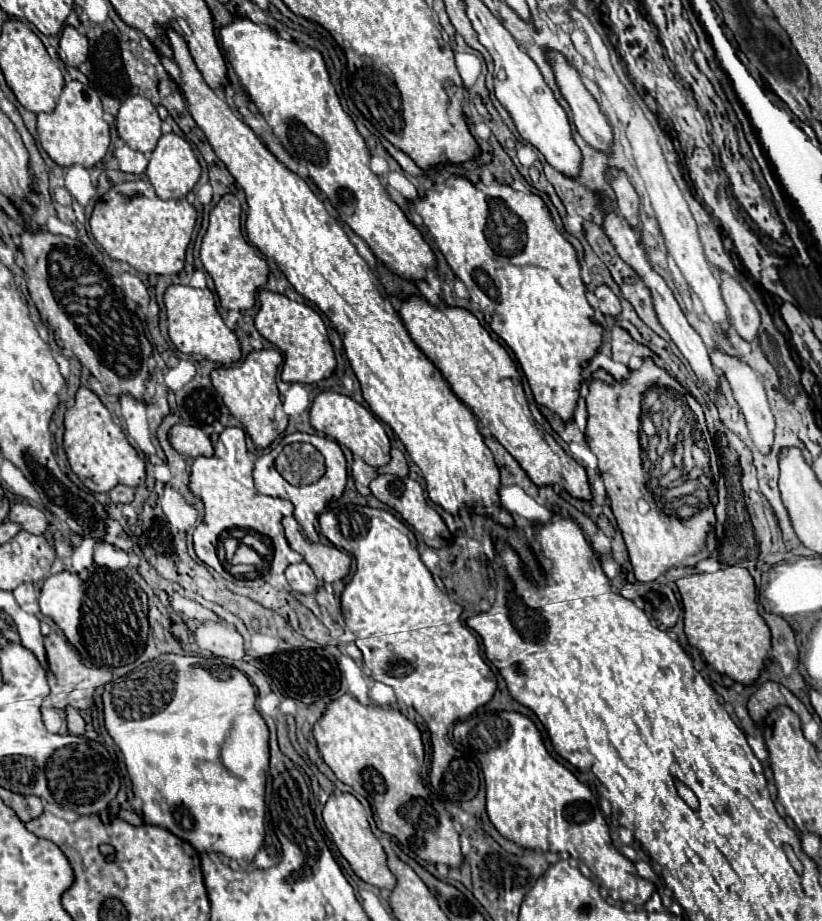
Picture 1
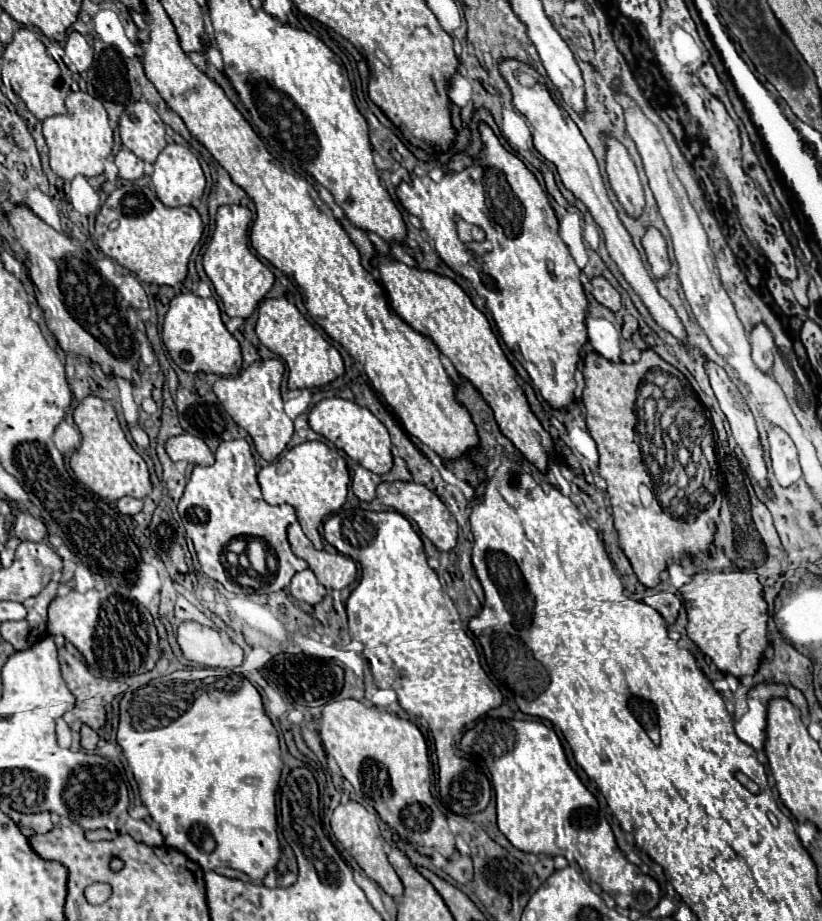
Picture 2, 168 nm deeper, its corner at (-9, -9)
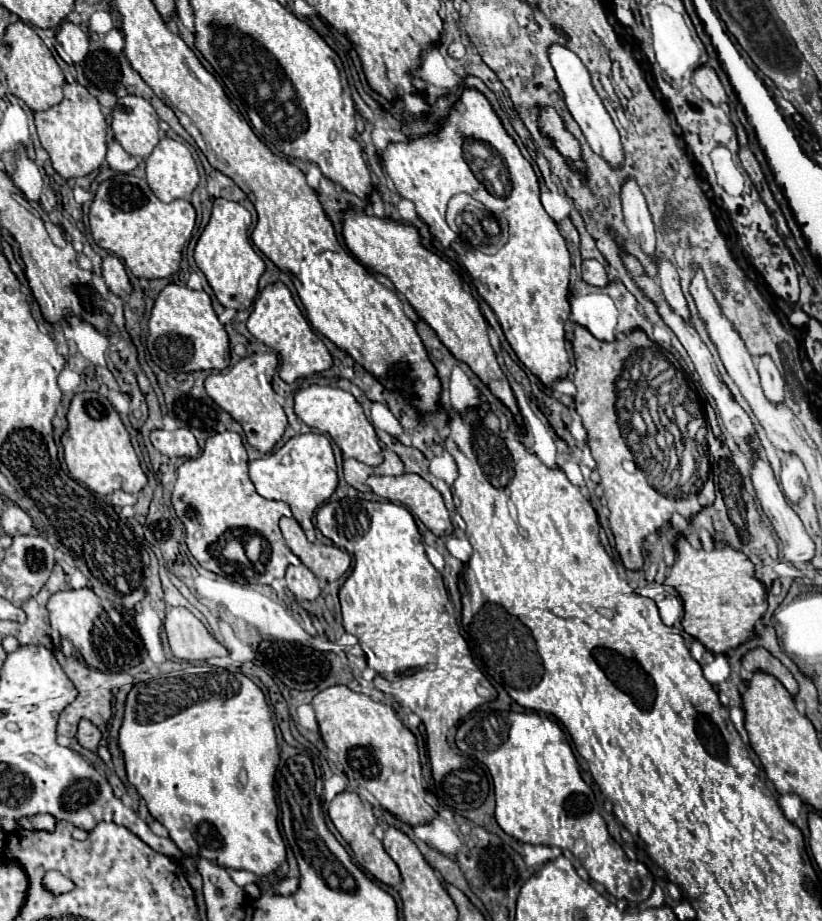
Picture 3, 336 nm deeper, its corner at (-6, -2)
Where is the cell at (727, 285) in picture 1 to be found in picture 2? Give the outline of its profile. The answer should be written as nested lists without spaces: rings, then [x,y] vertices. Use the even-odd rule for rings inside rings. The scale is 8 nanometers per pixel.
[[[758,324],[750,332],[750,342],[752,342],[752,360],[754,360],[754,364],[764,374],[772,374],[774,352],[776,352],[776,344],[774,344],[772,332],[764,324]]]

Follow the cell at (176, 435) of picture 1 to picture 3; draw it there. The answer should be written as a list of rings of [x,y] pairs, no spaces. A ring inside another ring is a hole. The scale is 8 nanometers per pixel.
[[[155,429],[151,433],[151,443],[167,457],[195,457],[199,453],[199,443],[189,429]]]

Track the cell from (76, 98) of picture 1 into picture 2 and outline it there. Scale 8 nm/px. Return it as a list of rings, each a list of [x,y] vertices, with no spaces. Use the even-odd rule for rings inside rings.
[[[72,92],[66,98],[66,114],[44,120],[44,138],[50,154],[50,168],[68,182],[78,174],[86,178],[100,176],[104,172],[104,160],[110,156],[114,144],[112,128],[102,102],[86,92]]]

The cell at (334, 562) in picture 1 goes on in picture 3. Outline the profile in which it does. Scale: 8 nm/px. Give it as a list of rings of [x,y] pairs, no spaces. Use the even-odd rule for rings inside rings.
[[[283,517],[279,525],[287,541],[287,547],[303,561],[303,565],[307,565],[317,575],[317,579],[329,583],[337,581],[351,567],[349,553],[323,543],[309,543],[301,525],[293,517]]]

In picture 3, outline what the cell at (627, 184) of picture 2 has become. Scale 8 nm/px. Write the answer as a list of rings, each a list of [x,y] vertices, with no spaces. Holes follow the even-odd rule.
[[[625,179],[625,183],[621,185],[621,201],[623,201],[625,225],[629,227],[631,235],[637,239],[641,249],[653,257],[655,255],[653,221],[645,197],[641,193],[641,187],[637,185],[635,179]]]

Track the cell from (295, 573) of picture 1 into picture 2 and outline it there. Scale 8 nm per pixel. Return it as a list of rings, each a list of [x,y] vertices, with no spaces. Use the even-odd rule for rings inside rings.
[[[302,570],[296,572],[292,582],[290,582],[290,594],[298,602],[308,602],[308,604],[318,604],[326,596],[326,588],[316,580],[312,570]]]

